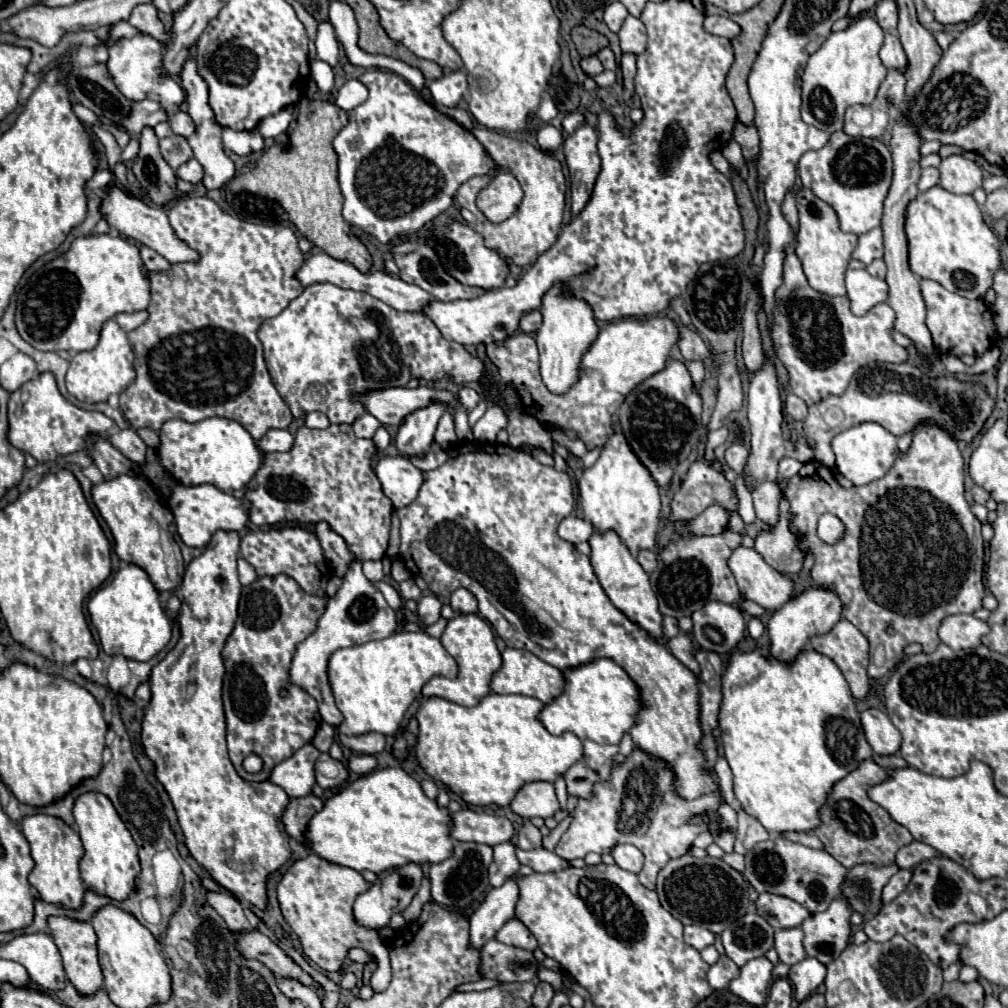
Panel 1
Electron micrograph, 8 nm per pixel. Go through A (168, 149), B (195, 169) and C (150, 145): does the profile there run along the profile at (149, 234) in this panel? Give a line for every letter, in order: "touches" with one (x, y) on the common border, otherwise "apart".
A: apart
B: apart
C: touches (156, 205)

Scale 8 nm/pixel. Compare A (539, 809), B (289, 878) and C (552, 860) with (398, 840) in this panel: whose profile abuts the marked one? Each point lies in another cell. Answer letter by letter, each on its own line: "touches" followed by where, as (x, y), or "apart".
A: apart
B: touches (335, 863)
C: apart

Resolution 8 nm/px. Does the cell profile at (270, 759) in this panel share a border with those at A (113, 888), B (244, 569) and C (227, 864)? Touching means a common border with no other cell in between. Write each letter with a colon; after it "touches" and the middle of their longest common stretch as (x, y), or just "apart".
A: apart
B: touches (251, 582)
C: touches (222, 700)

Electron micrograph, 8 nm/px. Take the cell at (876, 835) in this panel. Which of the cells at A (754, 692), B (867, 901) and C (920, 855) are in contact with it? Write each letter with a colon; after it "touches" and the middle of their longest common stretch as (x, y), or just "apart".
A: touches (831, 790)
B: touches (871, 863)
C: touches (899, 850)

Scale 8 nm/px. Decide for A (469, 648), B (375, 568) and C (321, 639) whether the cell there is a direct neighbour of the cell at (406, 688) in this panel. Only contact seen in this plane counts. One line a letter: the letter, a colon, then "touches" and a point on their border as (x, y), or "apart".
A: touches (442, 676)
B: apart
C: touches (328, 677)

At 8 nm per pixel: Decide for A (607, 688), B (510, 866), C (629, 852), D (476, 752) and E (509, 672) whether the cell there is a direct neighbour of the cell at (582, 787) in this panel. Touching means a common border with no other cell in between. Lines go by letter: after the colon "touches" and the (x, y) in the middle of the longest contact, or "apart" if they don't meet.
A: touches (600, 743)
B: apart
C: apart
D: touches (576, 761)
E: apart

